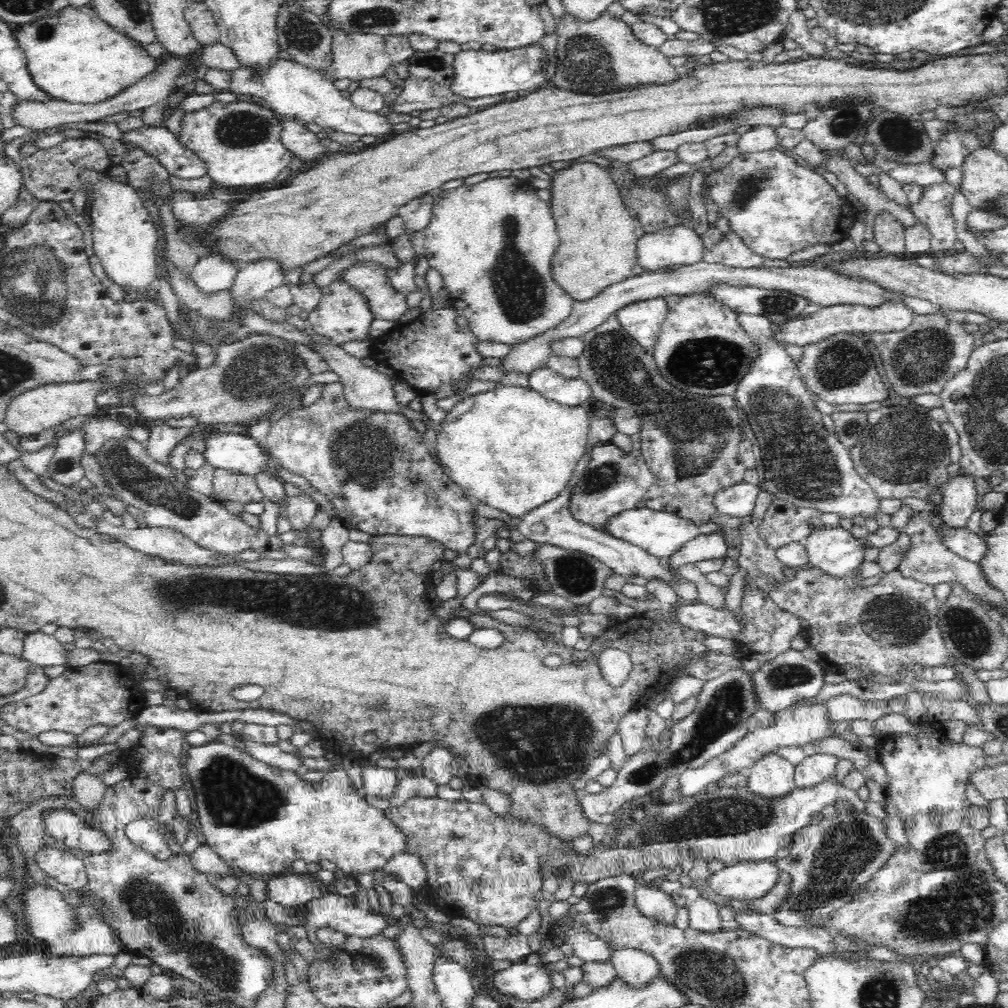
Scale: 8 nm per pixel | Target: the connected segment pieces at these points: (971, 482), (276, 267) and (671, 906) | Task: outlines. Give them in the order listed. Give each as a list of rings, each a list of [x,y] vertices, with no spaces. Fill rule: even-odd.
[[[956,476],[952,480],[948,480],[945,484],[945,498],[941,509],[942,522],[946,531],[960,531],[966,529],[966,524],[972,513],[978,508],[977,497],[979,496],[976,489],[976,482],[974,479],[966,476],[962,479],[961,476]]]
[[[265,258],[243,263],[231,289],[234,299],[251,309],[249,302],[284,284],[284,267],[278,259]]]
[[[642,882],[636,888],[635,903],[644,916],[655,918],[660,924],[674,925],[678,906],[670,895],[658,889],[645,886]]]

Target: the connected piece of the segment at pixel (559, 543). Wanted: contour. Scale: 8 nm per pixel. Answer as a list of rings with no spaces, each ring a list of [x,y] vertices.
[[[585,452],[582,458],[577,462],[576,468],[573,470],[573,476],[567,485],[567,488],[553,500],[541,505],[539,508],[532,510],[529,514],[520,518],[518,524],[518,532],[525,538],[538,542],[542,545],[556,546],[557,548],[567,549],[568,551],[582,552],[584,555],[592,556],[593,559],[600,563],[606,564],[608,569],[620,573],[625,577],[642,576],[647,580],[650,577],[660,577],[666,583],[672,586],[672,572],[661,566],[658,559],[648,555],[648,552],[642,548],[636,547],[625,540],[615,538],[612,535],[606,535],[596,531],[588,524],[578,523],[578,520],[572,518],[569,512],[568,502],[572,496],[572,488],[579,483],[581,472],[588,466],[590,453]]]

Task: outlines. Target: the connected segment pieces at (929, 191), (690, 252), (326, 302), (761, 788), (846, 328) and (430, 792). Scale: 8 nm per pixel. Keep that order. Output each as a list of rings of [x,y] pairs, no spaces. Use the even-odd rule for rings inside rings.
[[[947,181],[926,185],[920,198],[910,204],[916,220],[928,225],[932,233],[931,247],[926,255],[936,257],[953,252],[957,239],[952,217],[952,200],[955,193],[956,189]]]
[[[680,224],[658,232],[640,233],[636,256],[643,270],[692,266],[704,261],[704,243],[693,227]]]
[[[340,277],[321,290],[319,303],[308,315],[308,322],[312,325],[313,332],[339,346],[348,342],[369,340],[370,324],[374,320],[374,313],[366,294],[360,288],[353,288],[344,277]]]
[[[774,753],[760,759],[747,775],[747,790],[761,799],[776,800],[788,796],[795,788],[794,766]]]
[[[892,302],[878,308],[864,308],[863,306],[850,306],[840,304],[838,306],[819,307],[810,309],[805,318],[794,319],[782,325],[774,332],[776,341],[786,345],[797,344],[806,347],[808,344],[826,340],[835,334],[858,334],[867,336],[871,333],[894,332],[906,328],[916,314],[904,302]]]
[[[398,769],[398,782],[389,796],[390,807],[402,806],[409,798],[421,796],[422,798],[436,797],[437,784],[423,776],[421,772],[414,773],[407,769]]]

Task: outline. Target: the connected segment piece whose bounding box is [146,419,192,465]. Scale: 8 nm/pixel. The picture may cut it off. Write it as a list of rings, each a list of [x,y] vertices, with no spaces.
[[[160,419],[158,424],[149,425],[150,435],[147,440],[146,451],[155,460],[162,464],[169,464],[170,452],[192,432],[184,426],[170,426],[166,419]]]

